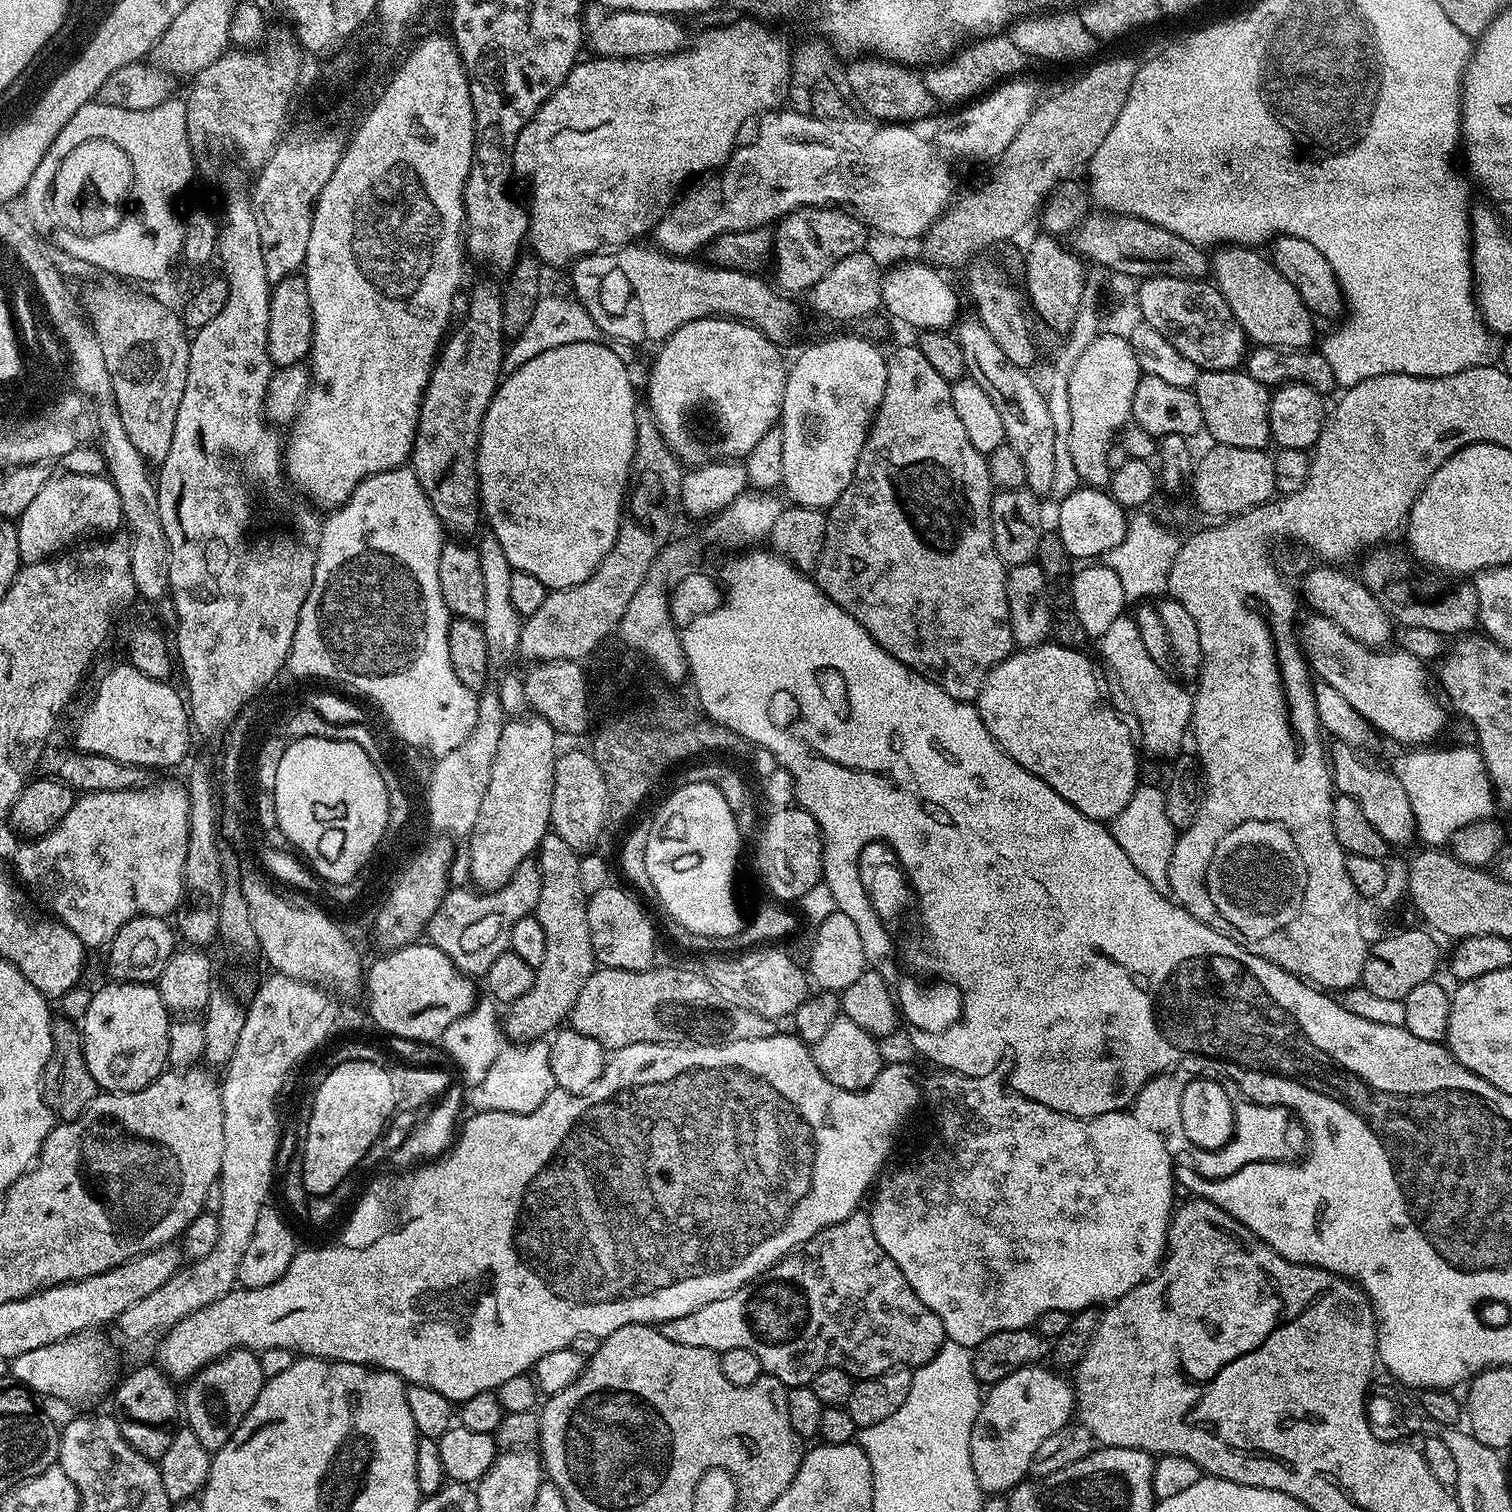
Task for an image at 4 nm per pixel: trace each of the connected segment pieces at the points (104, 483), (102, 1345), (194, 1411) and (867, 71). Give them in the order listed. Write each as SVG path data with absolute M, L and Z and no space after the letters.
M72 472L52 475L18 518L18 554L24 564L37 564L89 538L111 537L115 533L112 531L121 527L123 518L118 490L103 475Z
M89 1330L71 1340L59 1340L57 1344L42 1346L38 1350L26 1350L26 1354L11 1357L12 1372L25 1384L21 1385L33 1393L41 1392L68 1404L96 1400L108 1387L109 1391L117 1379L116 1356L107 1338L100 1334L99 1331Z
M236 1348L217 1360L211 1360L187 1381L185 1388L188 1389L182 1392L182 1416L188 1419L185 1420L186 1427L194 1434L194 1438L198 1438L198 1442L202 1442L209 1454L216 1453L226 1446L226 1442L230 1442L250 1406L254 1406L264 1382L259 1355L251 1348Z
M856 58L856 61L846 64L844 76L849 93L853 94L859 106L869 119L877 123L914 124L931 114L936 108L936 101L928 92L923 77L914 75L909 67L897 65L880 58Z

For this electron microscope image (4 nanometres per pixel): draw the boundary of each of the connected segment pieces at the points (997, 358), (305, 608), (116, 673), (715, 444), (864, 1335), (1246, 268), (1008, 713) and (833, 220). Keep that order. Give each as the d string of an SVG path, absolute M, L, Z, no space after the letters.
M969 318L969 320L961 319L959 323L955 325L954 335L958 346L962 346L962 358L964 359L964 367L970 373L971 379L978 382L978 386L982 386L982 390L986 390L986 394L990 394L990 402L994 402L994 407L998 409L998 415L1002 418L1002 430L1004 431L1005 441L1015 450L1018 454L1018 458L1022 458L1022 466L1026 466L1026 488L1027 491L1035 494L1037 498L1047 497L1052 491L1054 486L1054 421L1050 418L1050 410L1048 409L1048 402L1045 393L1027 376L1025 369L1019 364L1010 362L1010 358L1006 358L1006 354L1002 354L1002 349L998 347L998 342L994 342L994 338L990 338L990 330L986 330L986 326L982 326L982 322L975 318Z
M410 466L391 468L366 478L356 487L354 494L350 494L347 502L341 504L329 516L332 517L329 520L327 517L320 529L320 546L316 549L316 565L314 566L312 585L300 611L288 660L336 660L338 676L376 676L376 674L390 676L390 678L370 680L370 690L386 690L386 706L388 706L390 714L385 714L383 719L389 720L391 724L396 724L396 728L399 728L400 733L408 737L408 740L415 741L415 744L428 745L436 752L446 755L450 751L450 740L466 742L470 730L474 730L474 722L478 718L478 706L476 705L478 696L466 686L462 686L462 682L458 682L458 677L454 674L454 666L450 666L450 646L448 645L450 613L442 598L442 586L438 586L438 558L441 546L446 543L440 519L434 514L422 486L418 482L416 471Z
M127 662L110 669L97 682L96 693L76 724L75 751L105 755L106 758L136 764L147 770L184 764L194 732L190 727L185 697L181 693L179 696L170 685L163 680L146 678L146 674Z
M707 316L690 322L674 330L674 334L659 345L660 353L648 376L650 416L681 464L699 466L718 460L740 460L754 450L766 430L777 427L788 374L786 363L776 348L779 348L777 341L766 338L753 324L723 316Z
M864 1210L852 1212L846 1219L834 1226L826 1226L818 1234L814 1234L814 1238L808 1240L799 1254L785 1256L784 1259L773 1264L763 1276L753 1280L751 1284L744 1284L726 1298L718 1298L714 1302L702 1306L702 1310L694 1310L694 1314L686 1314L682 1318L668 1320L659 1325L659 1330L666 1338L670 1338L670 1342L682 1342L682 1346L702 1346L717 1354L739 1348L750 1350L750 1354L755 1354L758 1357L761 1369L767 1375L778 1378L778 1382L782 1382L788 1388L802 1388L811 1385L812 1379L827 1368L841 1368L851 1374L853 1378L877 1376L892 1368L915 1370L921 1368L926 1362L930 1362L930 1358L937 1356L941 1346L946 1343L944 1327L938 1314L934 1314L934 1310L930 1310L930 1306L926 1306L922 1302L922 1298L918 1298L918 1294L914 1294L910 1282L906 1282L902 1270L898 1270L898 1266L892 1261L890 1254L886 1254L886 1250L882 1250L882 1246L878 1246L878 1238L874 1238L871 1215Z
M1220 246L1216 253L1210 256L1210 276L1214 281L1214 286L1222 294L1226 306L1234 314L1238 326L1242 326L1245 337L1253 345L1267 346L1269 348L1279 348L1281 350L1295 350L1298 348L1308 348L1311 345L1312 335L1316 328L1312 325L1314 313L1304 305L1298 290L1282 278L1282 274L1270 263L1267 255L1259 256L1257 249L1252 246Z
M1045 642L1035 648L1013 651L1012 655L1007 656L998 667L990 670L978 697L978 707L982 722L986 726L986 730L990 730L994 742L998 742L1000 749L1010 758L1014 758L1014 762L1018 762L1018 766L1022 766L1026 770L1030 770L1030 774L1042 778L1042 782L1046 782L1046 786L1050 786L1055 792L1062 794L1062 798L1066 802L1070 802L1070 806L1074 806L1079 812L1086 814L1086 818L1111 822L1118 814L1122 814L1126 802L1130 802L1130 798L1138 786L1138 779L1136 780L1136 744L1132 741L1133 729L1131 727L1128 729L1120 721L1119 714L1104 701L1104 692L1100 689L1099 678L1096 677L1096 668L1083 656L1084 654L1083 651L1075 648L1064 648L1055 642Z
M840 206L798 208L788 213L774 228L775 287L784 294L807 293L842 258L861 251L868 236L870 232L864 221Z

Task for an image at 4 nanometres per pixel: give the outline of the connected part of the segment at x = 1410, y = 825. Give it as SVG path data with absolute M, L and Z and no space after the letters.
M1333 743L1330 748L1330 771L1335 791L1342 796L1354 798L1362 806L1362 814L1374 825L1374 830L1386 838L1390 846L1408 844L1417 839L1418 833L1414 822L1414 810L1410 810L1410 798L1406 798L1406 789L1396 777L1395 771L1386 772L1375 768L1363 760L1361 753L1349 744Z

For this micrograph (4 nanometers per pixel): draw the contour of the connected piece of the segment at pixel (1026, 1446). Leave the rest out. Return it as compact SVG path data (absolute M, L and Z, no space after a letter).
M1048 1366L1019 1368L983 1393L970 1430L970 1462L981 1493L1011 1493L1029 1475L1034 1450L1073 1419L1076 1393L1064 1376Z

